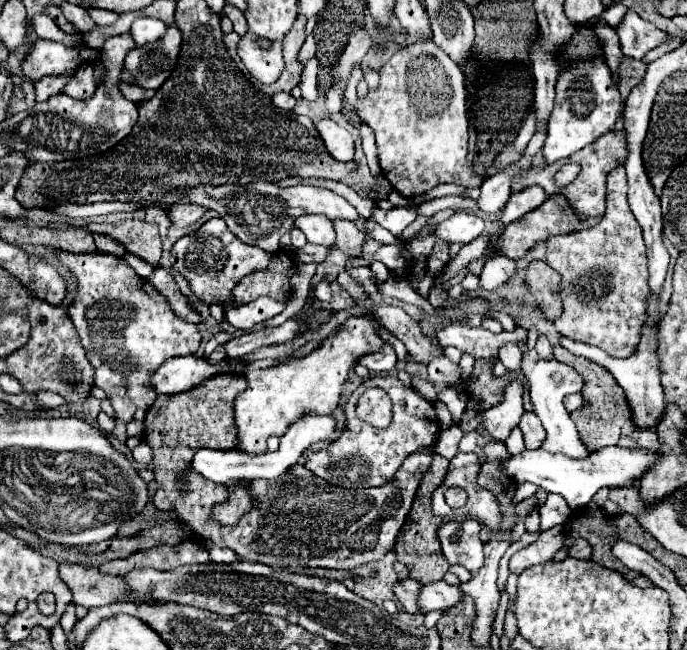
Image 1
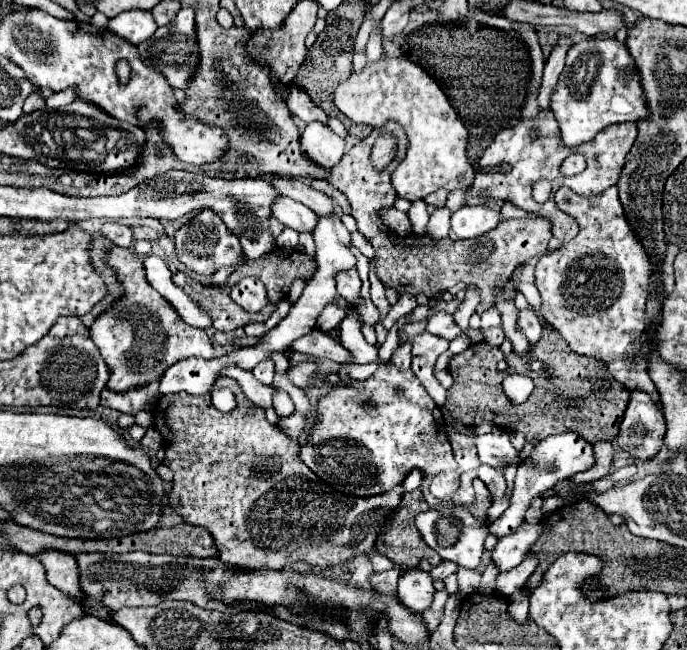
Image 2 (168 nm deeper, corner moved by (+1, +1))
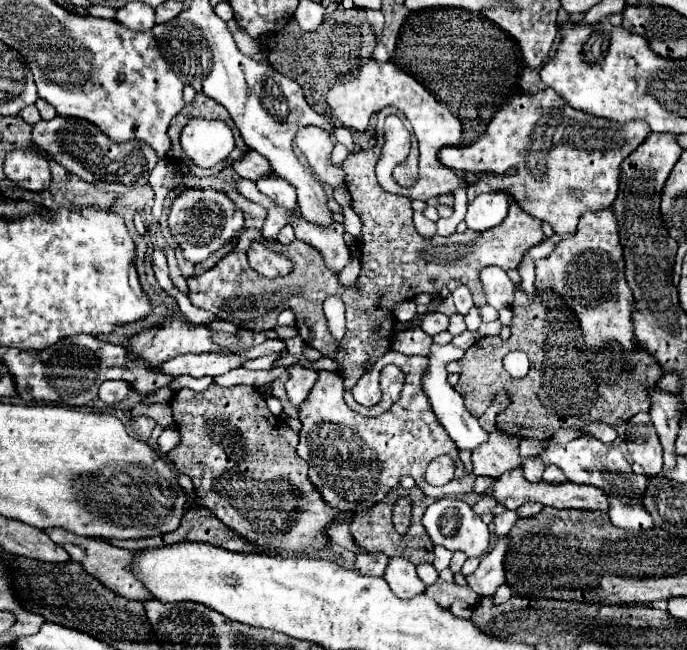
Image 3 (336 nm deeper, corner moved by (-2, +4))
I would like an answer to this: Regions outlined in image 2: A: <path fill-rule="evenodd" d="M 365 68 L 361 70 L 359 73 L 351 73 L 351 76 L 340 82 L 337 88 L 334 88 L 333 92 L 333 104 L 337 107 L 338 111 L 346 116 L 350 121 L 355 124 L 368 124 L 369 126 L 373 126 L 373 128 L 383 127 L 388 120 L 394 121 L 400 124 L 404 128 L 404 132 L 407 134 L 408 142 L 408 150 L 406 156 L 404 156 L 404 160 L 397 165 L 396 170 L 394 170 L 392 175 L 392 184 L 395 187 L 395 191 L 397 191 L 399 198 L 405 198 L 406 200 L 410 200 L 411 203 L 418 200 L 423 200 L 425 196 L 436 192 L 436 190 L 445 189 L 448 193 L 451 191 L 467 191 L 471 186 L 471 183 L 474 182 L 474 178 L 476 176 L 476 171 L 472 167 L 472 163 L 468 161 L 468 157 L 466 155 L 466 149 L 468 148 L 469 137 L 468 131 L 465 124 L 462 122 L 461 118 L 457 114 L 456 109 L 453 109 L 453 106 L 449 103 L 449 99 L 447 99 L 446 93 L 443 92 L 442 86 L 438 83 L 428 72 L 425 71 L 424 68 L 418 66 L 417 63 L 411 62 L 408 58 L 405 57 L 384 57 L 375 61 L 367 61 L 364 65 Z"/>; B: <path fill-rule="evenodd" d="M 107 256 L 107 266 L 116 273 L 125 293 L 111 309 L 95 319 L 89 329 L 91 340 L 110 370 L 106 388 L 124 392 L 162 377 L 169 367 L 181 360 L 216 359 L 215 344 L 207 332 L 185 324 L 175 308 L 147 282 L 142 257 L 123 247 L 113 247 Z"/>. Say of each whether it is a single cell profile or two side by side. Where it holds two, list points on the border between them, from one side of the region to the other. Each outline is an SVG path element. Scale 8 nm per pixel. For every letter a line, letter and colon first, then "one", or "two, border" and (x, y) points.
A: one
B: one

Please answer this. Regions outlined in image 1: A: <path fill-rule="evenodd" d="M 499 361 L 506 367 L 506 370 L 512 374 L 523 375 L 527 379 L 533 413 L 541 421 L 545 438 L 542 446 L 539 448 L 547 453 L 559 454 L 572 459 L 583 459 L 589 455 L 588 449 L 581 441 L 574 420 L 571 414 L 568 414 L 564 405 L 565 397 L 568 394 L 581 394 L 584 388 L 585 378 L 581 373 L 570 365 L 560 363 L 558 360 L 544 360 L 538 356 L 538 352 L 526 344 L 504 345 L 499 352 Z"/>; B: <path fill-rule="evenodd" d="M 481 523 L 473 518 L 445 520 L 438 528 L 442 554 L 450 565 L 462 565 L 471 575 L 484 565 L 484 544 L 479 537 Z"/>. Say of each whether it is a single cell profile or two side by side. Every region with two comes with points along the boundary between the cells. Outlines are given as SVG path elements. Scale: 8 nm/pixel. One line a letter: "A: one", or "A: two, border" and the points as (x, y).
A: two, border (519, 345), (522, 350), (521, 374)
B: one

